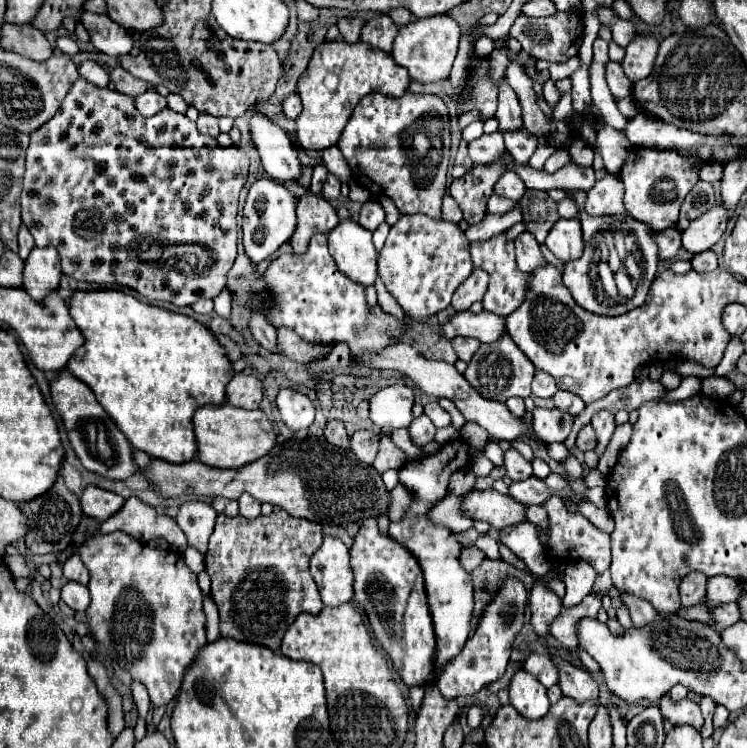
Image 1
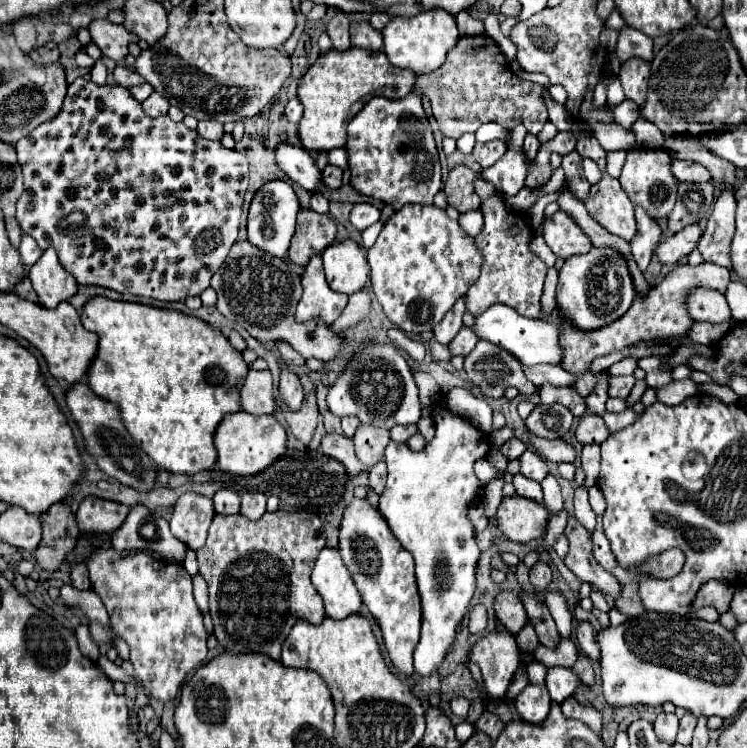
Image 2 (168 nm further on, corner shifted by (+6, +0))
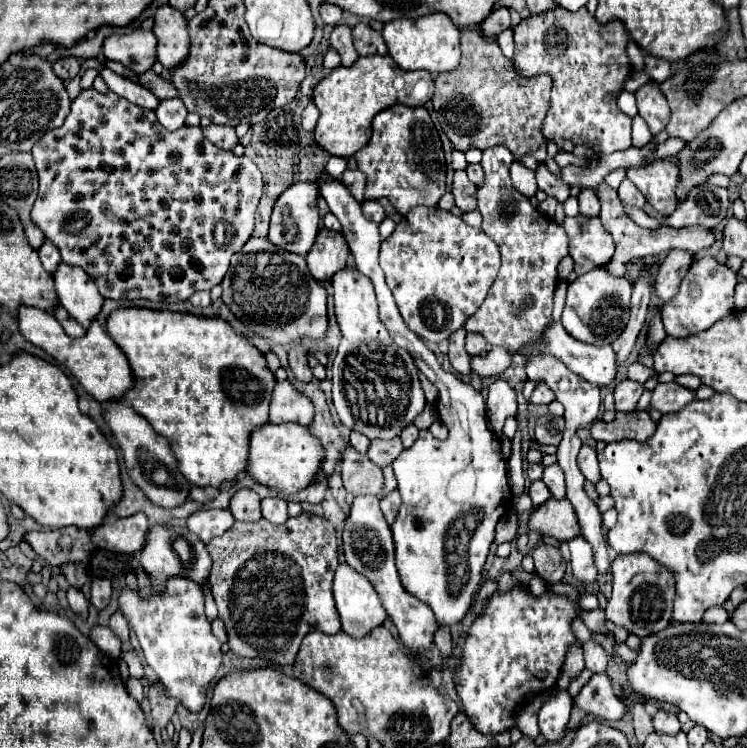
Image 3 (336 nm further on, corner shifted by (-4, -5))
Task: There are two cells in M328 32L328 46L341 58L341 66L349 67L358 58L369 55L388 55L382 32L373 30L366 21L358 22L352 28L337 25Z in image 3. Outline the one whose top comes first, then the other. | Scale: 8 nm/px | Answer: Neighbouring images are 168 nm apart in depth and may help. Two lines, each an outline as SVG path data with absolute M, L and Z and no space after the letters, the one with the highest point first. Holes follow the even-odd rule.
M366 21L358 22L352 27L352 41L360 57L369 55L388 55L387 45L382 32L373 30Z
M337 25L330 28L328 32L328 46L341 58L341 66L349 67L354 64L360 56L357 54L352 41L352 28L347 25Z

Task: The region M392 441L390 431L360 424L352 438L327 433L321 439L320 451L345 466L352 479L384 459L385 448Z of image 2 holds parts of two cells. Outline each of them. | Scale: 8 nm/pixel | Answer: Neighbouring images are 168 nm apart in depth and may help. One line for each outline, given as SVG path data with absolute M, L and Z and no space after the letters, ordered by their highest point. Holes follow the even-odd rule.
M360 424L352 435L352 441L354 441L354 450L359 462L368 469L384 459L385 448L392 439L390 431L386 429Z
M327 433L321 439L320 451L345 466L352 479L354 476L366 472L367 469L359 462L354 450L354 441L345 434Z

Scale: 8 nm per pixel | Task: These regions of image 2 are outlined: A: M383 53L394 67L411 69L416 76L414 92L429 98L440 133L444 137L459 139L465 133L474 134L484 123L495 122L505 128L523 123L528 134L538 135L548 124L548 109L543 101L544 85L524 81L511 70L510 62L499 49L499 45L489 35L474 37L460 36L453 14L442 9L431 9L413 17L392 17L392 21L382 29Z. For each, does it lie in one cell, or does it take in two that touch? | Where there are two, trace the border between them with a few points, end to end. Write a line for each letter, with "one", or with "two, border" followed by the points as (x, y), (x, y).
A: two, border (460, 36), (448, 51), (439, 68), (416, 76)

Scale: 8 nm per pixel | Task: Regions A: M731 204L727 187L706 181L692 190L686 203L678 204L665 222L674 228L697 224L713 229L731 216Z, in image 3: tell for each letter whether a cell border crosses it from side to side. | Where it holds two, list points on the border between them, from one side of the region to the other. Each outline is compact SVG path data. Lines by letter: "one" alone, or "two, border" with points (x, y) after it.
A: one

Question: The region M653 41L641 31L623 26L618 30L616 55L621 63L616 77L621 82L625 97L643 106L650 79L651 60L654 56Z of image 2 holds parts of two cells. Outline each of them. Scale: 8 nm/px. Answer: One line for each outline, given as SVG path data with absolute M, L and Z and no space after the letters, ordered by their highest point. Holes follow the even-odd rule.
M625 24L618 30L616 55L621 64L631 57L639 57L651 62L654 56L653 44L652 38Z
M639 57L628 58L621 64L620 72L616 77L621 82L625 97L643 106L646 100L646 90L650 79L651 63Z

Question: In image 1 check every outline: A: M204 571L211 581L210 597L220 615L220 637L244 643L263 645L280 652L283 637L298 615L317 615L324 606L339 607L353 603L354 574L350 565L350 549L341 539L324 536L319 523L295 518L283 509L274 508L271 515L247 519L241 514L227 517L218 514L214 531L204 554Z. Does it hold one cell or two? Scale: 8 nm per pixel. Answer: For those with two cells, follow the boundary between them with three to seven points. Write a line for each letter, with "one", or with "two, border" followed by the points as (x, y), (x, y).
A: two, border (324, 536), (309, 561), (310, 574), (324, 605)

